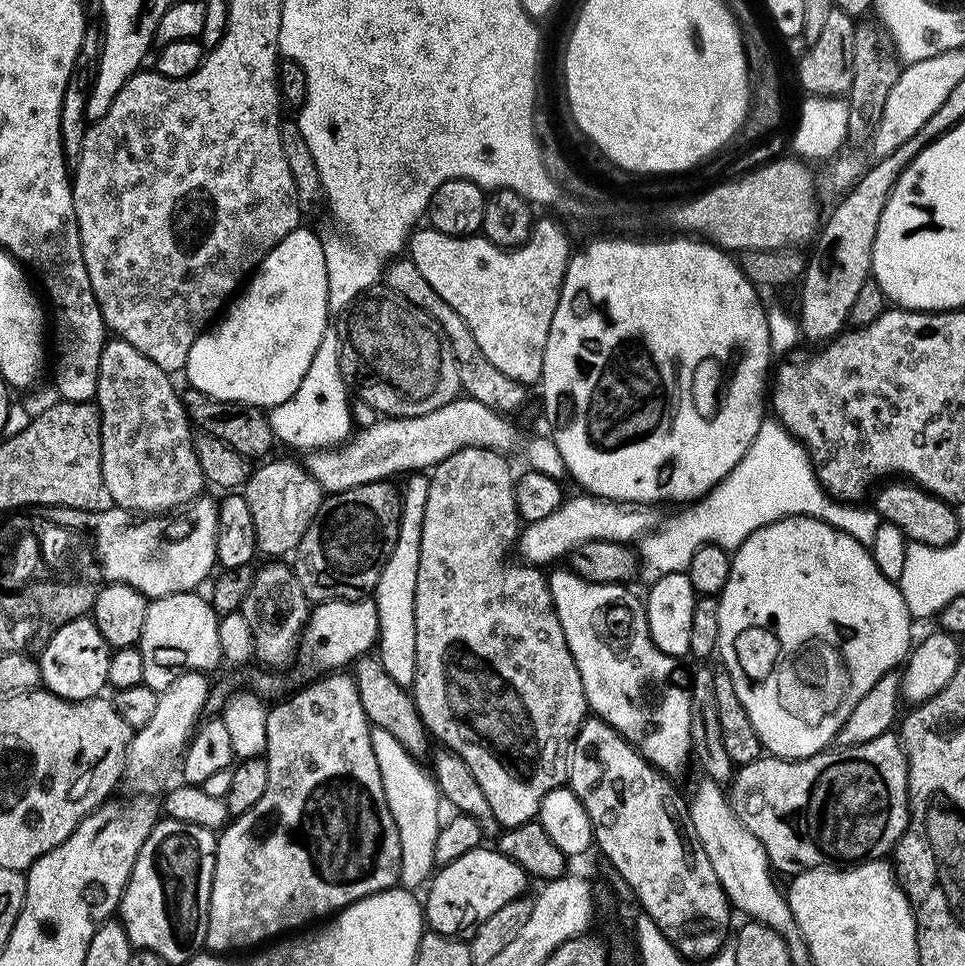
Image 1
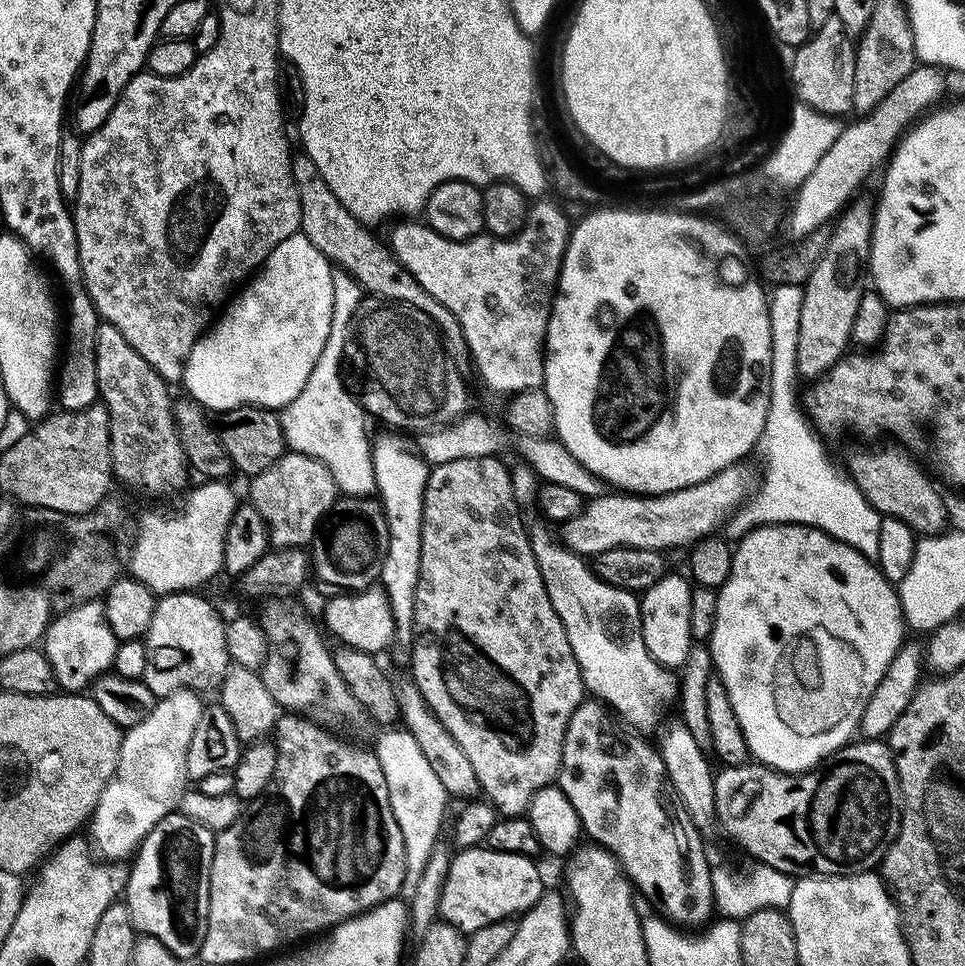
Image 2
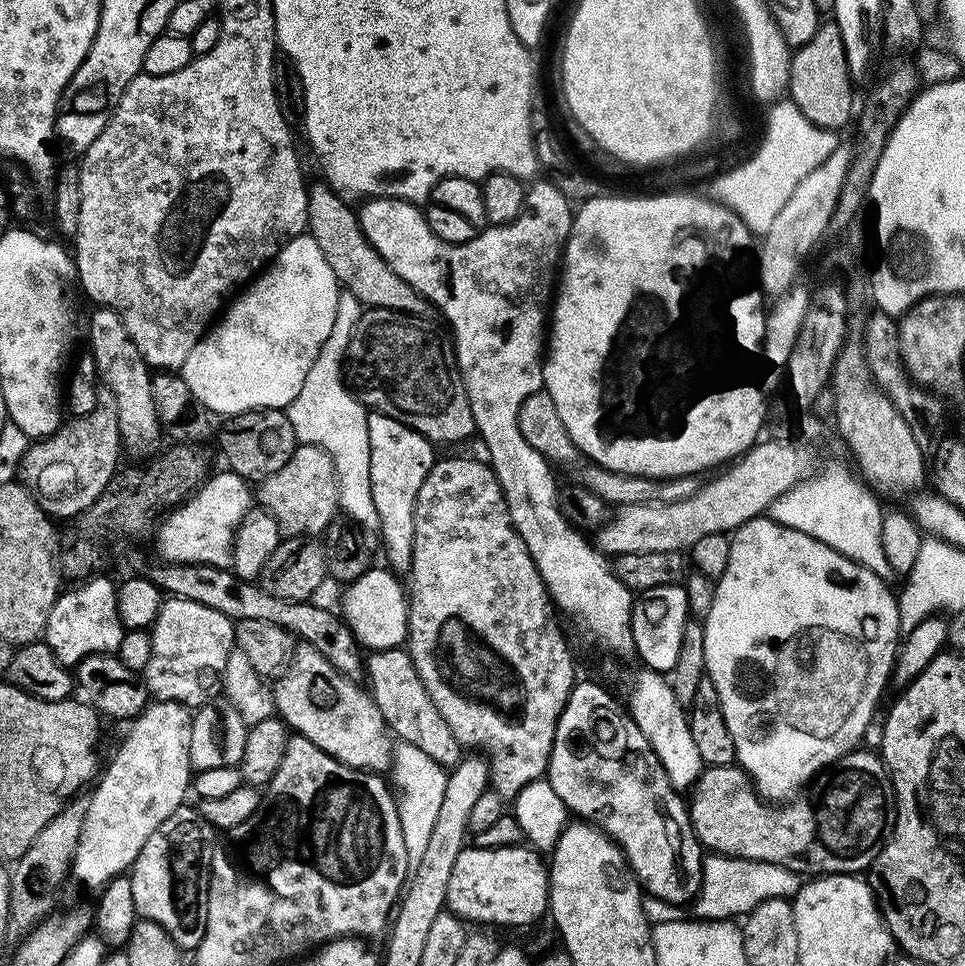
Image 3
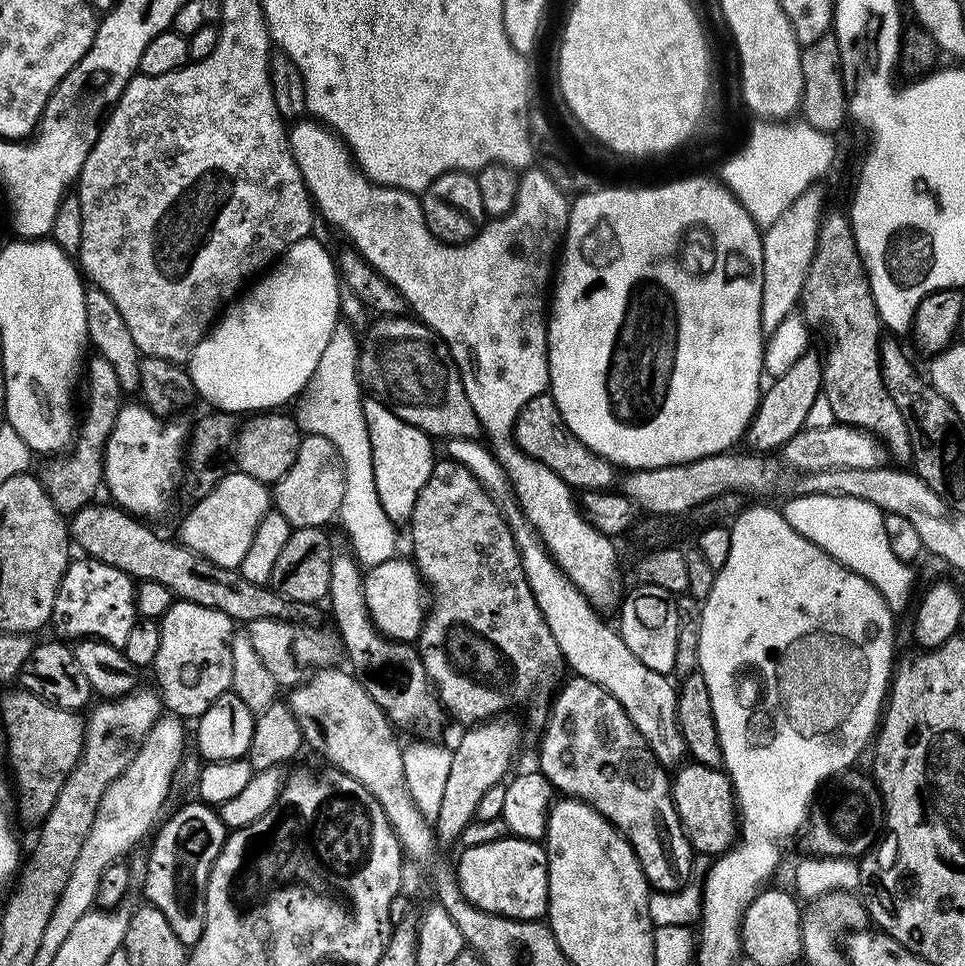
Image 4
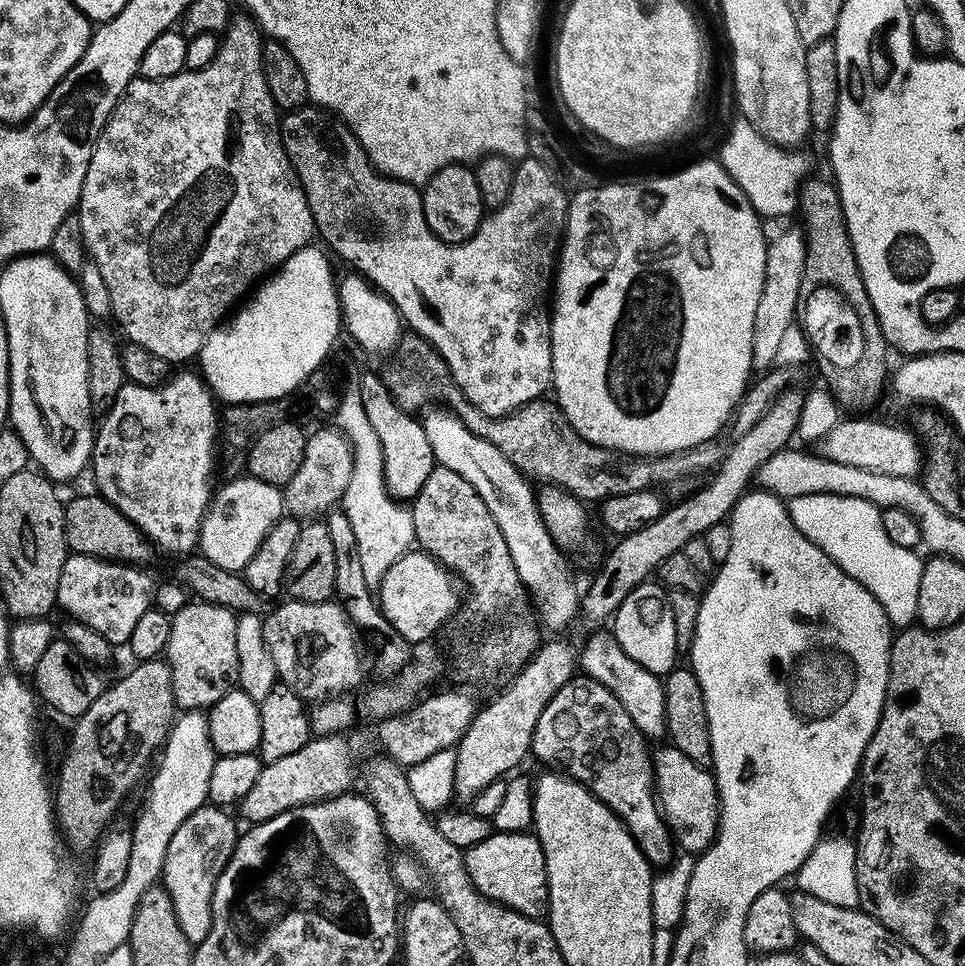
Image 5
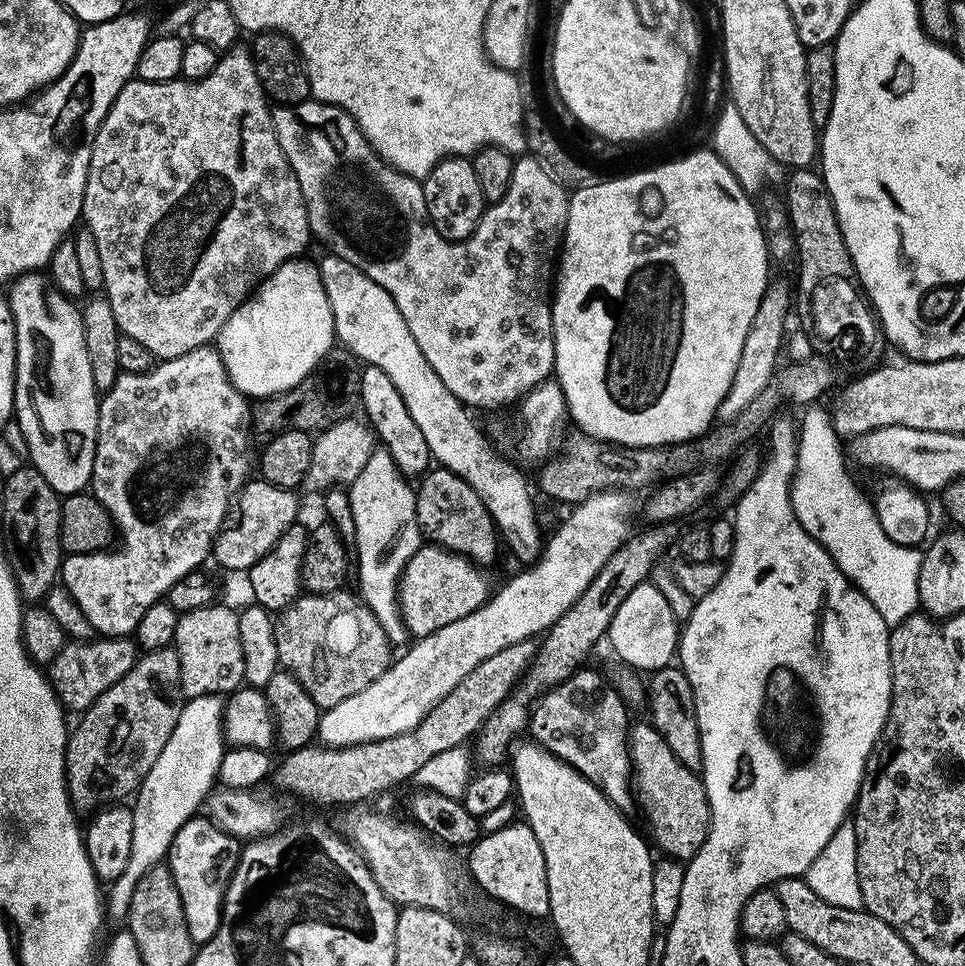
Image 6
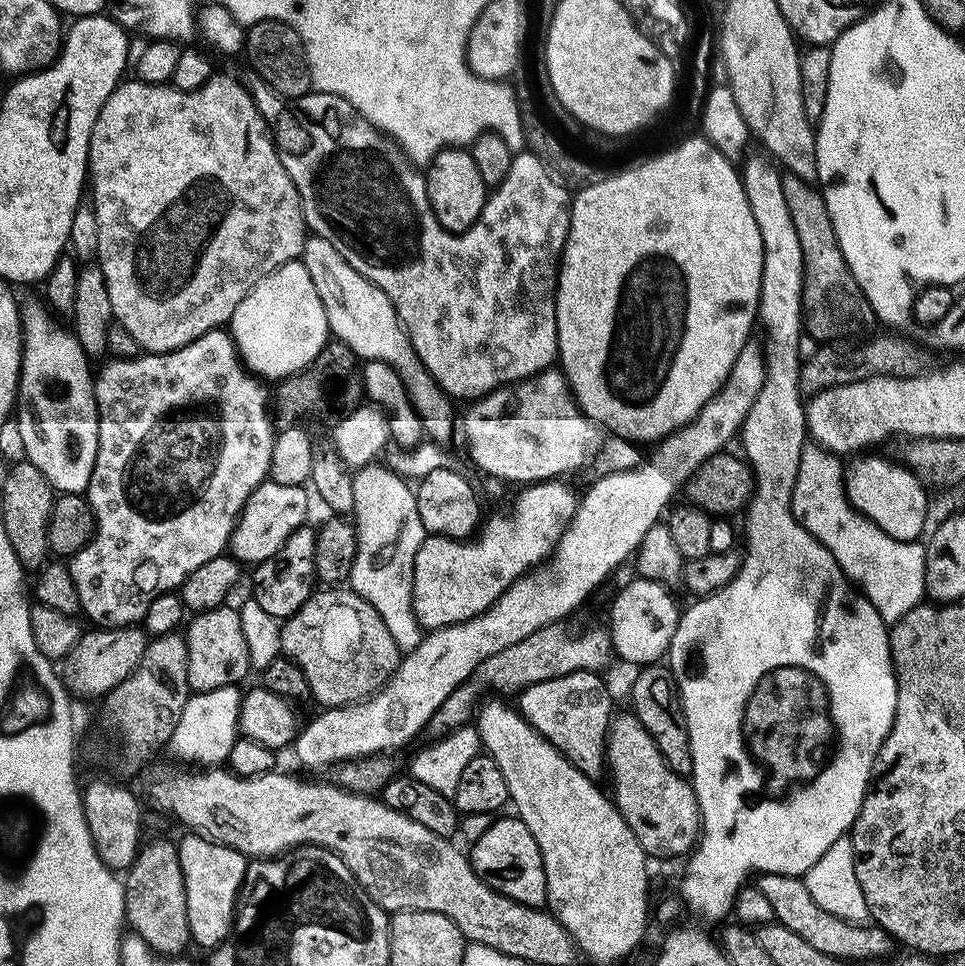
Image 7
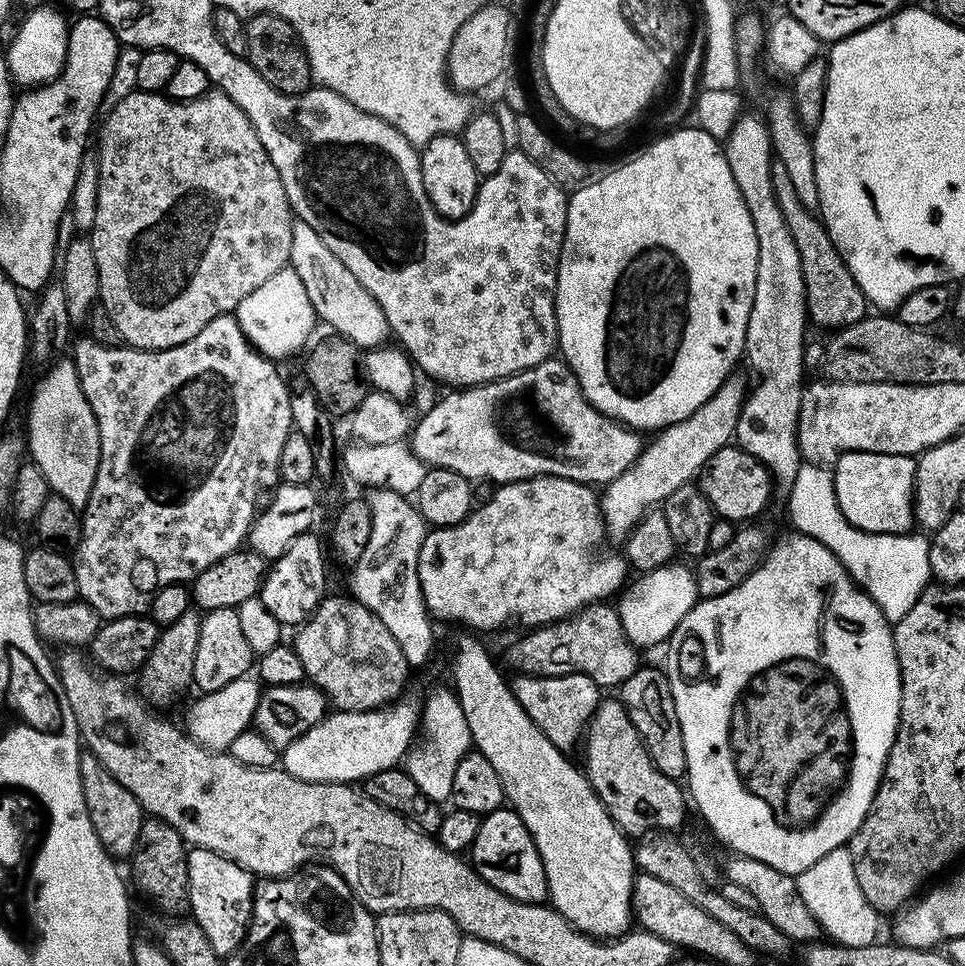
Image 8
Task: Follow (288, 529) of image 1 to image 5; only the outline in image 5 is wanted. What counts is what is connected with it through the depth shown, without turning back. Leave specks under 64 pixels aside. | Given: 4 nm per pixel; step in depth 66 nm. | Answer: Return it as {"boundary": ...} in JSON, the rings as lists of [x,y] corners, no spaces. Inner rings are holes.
{"boundary":[[[335,426],[309,431],[302,464],[282,488],[285,509],[297,518],[316,518],[327,513],[343,501],[346,486],[350,486],[351,473],[352,445],[344,433]]]}

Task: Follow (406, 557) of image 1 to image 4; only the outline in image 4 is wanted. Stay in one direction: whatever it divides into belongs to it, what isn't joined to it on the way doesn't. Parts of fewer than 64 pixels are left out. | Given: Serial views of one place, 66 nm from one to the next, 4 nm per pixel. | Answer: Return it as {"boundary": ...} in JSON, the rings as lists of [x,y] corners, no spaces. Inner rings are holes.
{"boundary":[[[375,398],[364,400],[364,417],[366,430],[370,430],[370,450],[374,454],[374,486],[378,486],[378,502],[382,502],[382,510],[386,510],[386,514],[394,522],[411,521],[414,502],[418,502],[418,490],[426,486],[426,478],[430,478],[430,470],[437,462],[437,457],[432,456],[433,437],[418,430],[418,426],[410,426],[410,422],[402,422],[402,418],[394,414],[394,410]]]}

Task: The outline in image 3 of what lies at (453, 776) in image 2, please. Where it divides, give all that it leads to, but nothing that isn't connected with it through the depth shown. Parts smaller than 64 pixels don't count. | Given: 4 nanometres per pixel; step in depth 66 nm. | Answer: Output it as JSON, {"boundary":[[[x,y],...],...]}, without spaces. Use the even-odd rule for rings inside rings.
{"boundary":[[[398,647],[381,652],[369,651],[366,656],[367,680],[371,698],[378,710],[382,710],[382,718],[403,743],[418,746],[422,754],[434,758],[434,762],[438,762],[446,770],[451,770],[460,763],[462,745],[458,738],[454,738],[454,730],[446,726],[446,718],[438,714],[438,706],[434,706],[407,650]]]}

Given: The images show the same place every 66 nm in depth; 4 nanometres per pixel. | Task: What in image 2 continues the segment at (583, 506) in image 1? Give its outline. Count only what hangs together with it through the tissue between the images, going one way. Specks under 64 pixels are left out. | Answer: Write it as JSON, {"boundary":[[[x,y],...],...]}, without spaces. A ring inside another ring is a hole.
{"boundary":[[[748,462],[732,464],[726,470],[706,478],[706,482],[698,482],[689,488],[667,492],[661,496],[642,496],[639,494],[605,494],[597,500],[588,500],[583,512],[570,518],[562,526],[562,543],[565,548],[576,552],[585,558],[597,556],[602,550],[614,550],[618,546],[630,546],[631,548],[655,548],[657,550],[669,550],[668,548],[680,548],[691,546],[697,540],[713,535],[716,528],[725,523],[735,513],[736,509],[744,503],[746,492],[744,487],[752,476],[752,468]]]}

